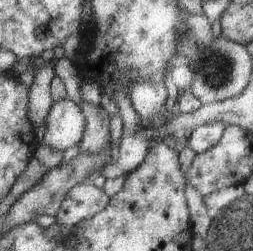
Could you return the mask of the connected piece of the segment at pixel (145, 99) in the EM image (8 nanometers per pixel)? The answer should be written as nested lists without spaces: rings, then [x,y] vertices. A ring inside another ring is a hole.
[[[164,77],[158,81],[140,81],[132,89],[132,99],[138,113],[143,117],[148,127],[152,126],[153,115],[166,113],[166,103],[168,103],[168,87]]]

